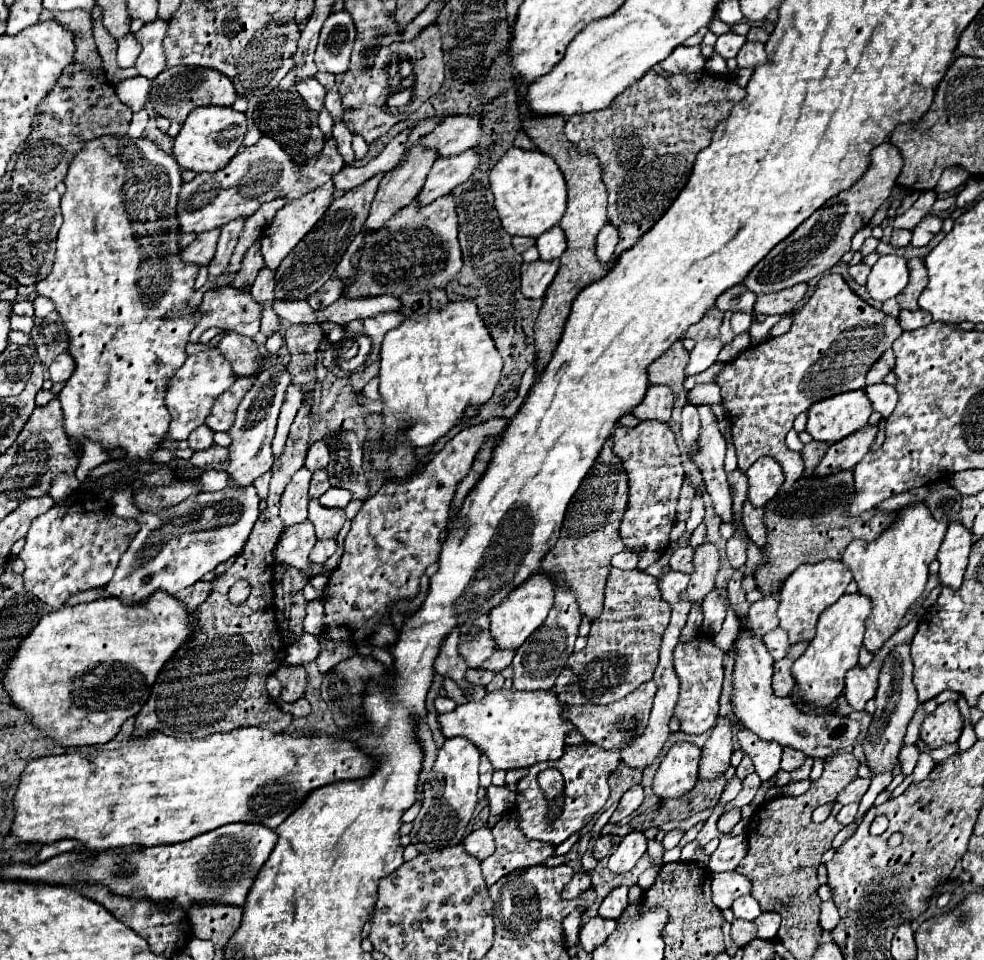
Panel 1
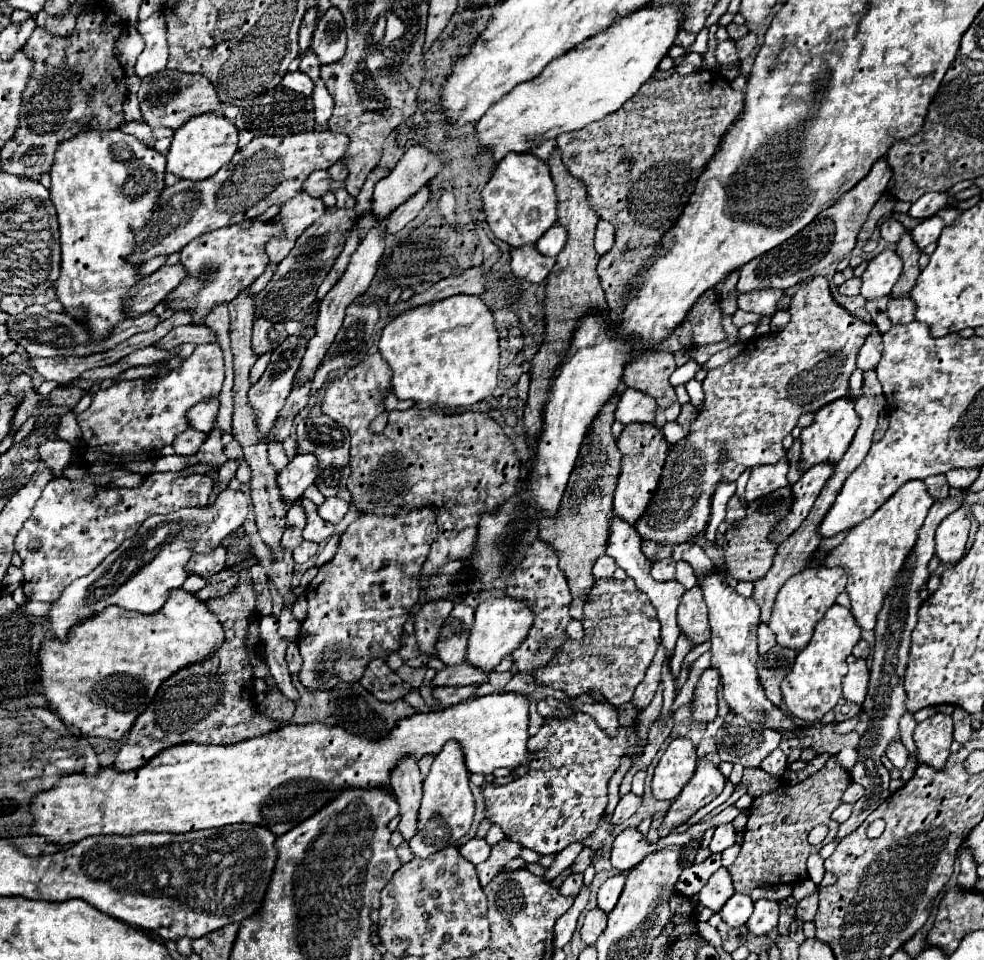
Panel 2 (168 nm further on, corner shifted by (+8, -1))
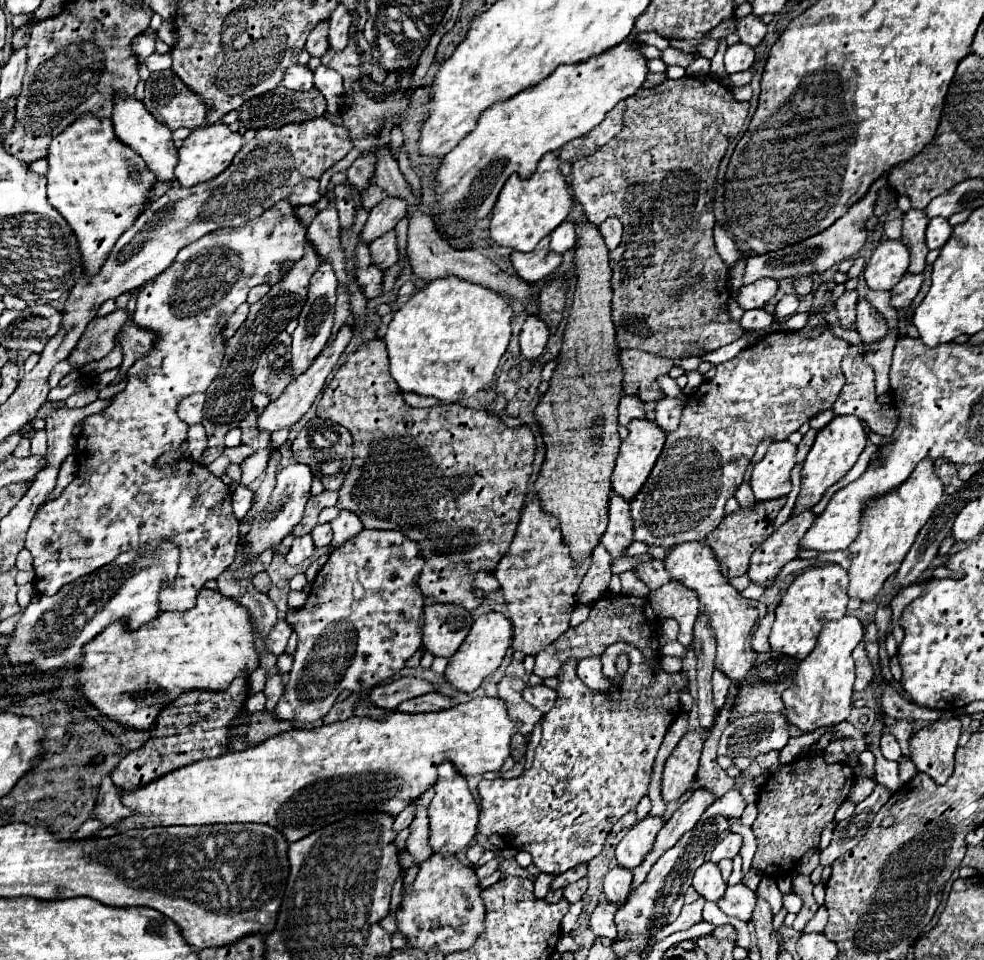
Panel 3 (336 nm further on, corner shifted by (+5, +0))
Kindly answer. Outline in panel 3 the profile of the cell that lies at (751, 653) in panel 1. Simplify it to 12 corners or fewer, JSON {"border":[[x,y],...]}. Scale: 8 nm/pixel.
{"border":[[703,542],[669,548],[671,580],[699,596],[717,642],[715,668],[739,684],[767,612],[721,574]]}

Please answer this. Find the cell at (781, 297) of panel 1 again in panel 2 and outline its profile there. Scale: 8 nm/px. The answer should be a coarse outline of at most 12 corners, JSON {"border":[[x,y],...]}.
{"border":[[766,289],[738,295],[738,307],[772,315],[786,293]]}

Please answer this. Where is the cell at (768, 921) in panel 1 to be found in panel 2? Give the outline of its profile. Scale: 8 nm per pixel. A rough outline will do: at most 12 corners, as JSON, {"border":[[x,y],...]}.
{"border":[[760,899],[746,927],[766,935],[778,925],[778,901]]}

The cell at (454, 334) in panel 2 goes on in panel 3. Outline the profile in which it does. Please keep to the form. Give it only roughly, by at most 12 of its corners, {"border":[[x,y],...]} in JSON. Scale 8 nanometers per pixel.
{"border":[[429,282],[383,340],[401,392],[451,404],[491,380],[505,296]]}

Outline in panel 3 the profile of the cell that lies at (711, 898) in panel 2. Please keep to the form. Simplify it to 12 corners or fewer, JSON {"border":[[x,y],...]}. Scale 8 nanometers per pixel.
{"border":[[705,862],[693,888],[705,900],[719,900],[727,884],[717,864]]}

